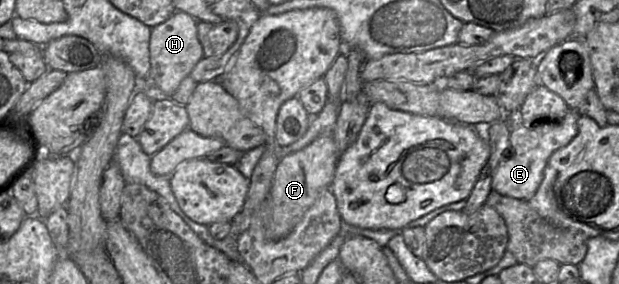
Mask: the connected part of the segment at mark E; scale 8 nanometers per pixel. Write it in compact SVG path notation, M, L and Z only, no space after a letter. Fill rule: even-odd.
M570 109L561 122L547 123L542 126L536 125L526 128L523 124L512 128L509 146L502 155L491 188L497 193L516 199L529 201L540 186L544 169L552 153L567 145L577 134L577 121L580 114L576 109Z

